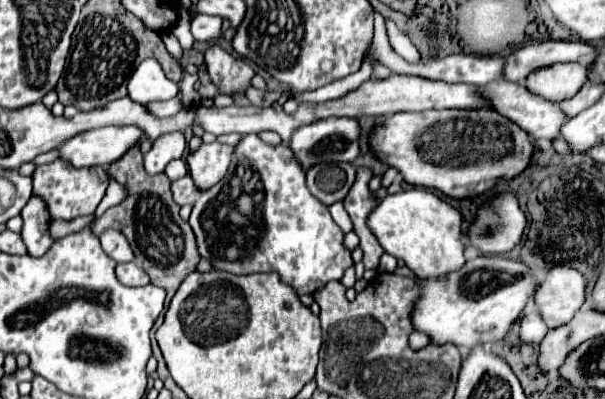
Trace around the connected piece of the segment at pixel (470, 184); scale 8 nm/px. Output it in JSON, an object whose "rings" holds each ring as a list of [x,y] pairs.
{"rings":[[[492,109],[396,113],[376,127],[370,143],[374,153],[396,167],[410,185],[432,187],[454,199],[482,195],[494,189],[500,179],[518,177],[534,155],[532,137]]]}

